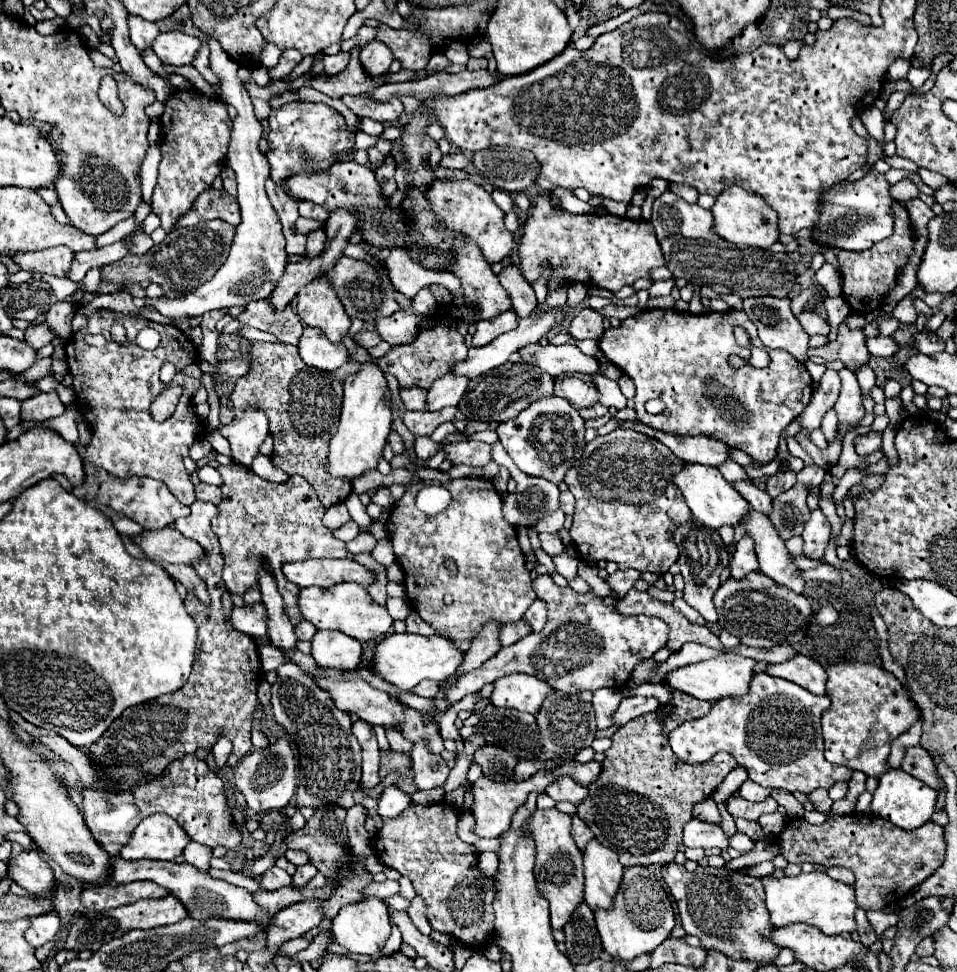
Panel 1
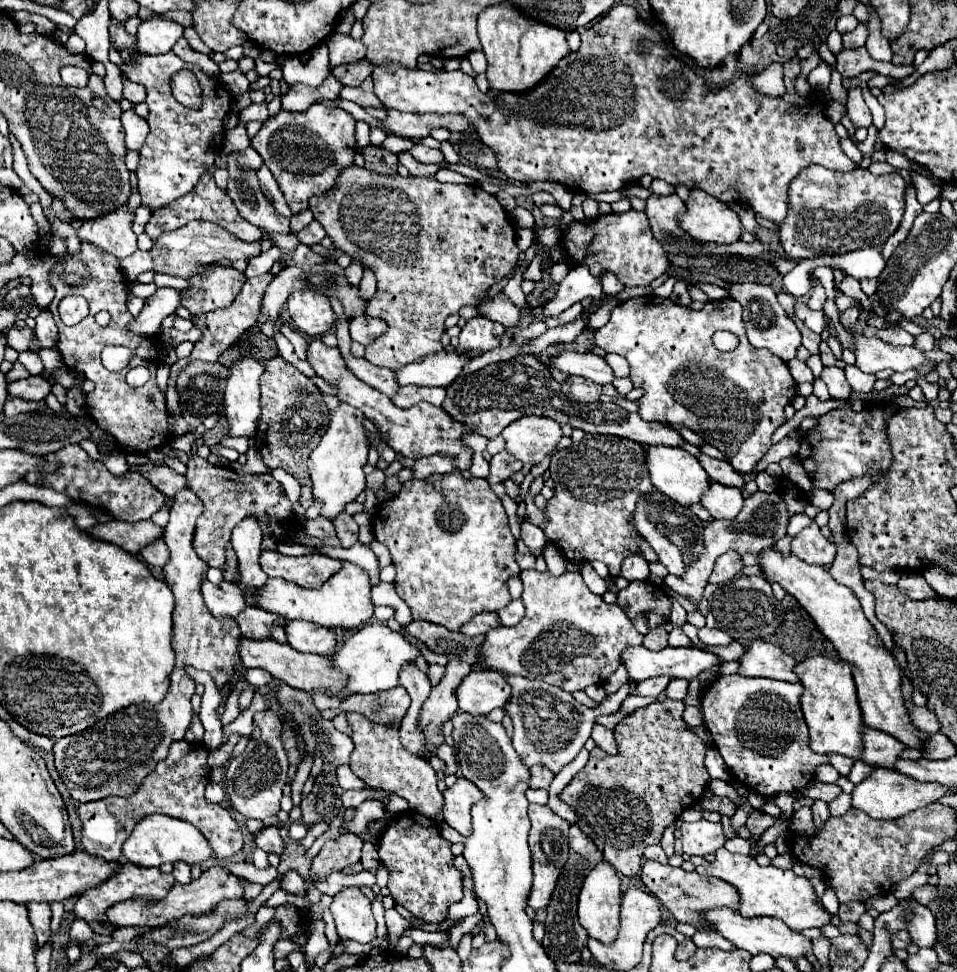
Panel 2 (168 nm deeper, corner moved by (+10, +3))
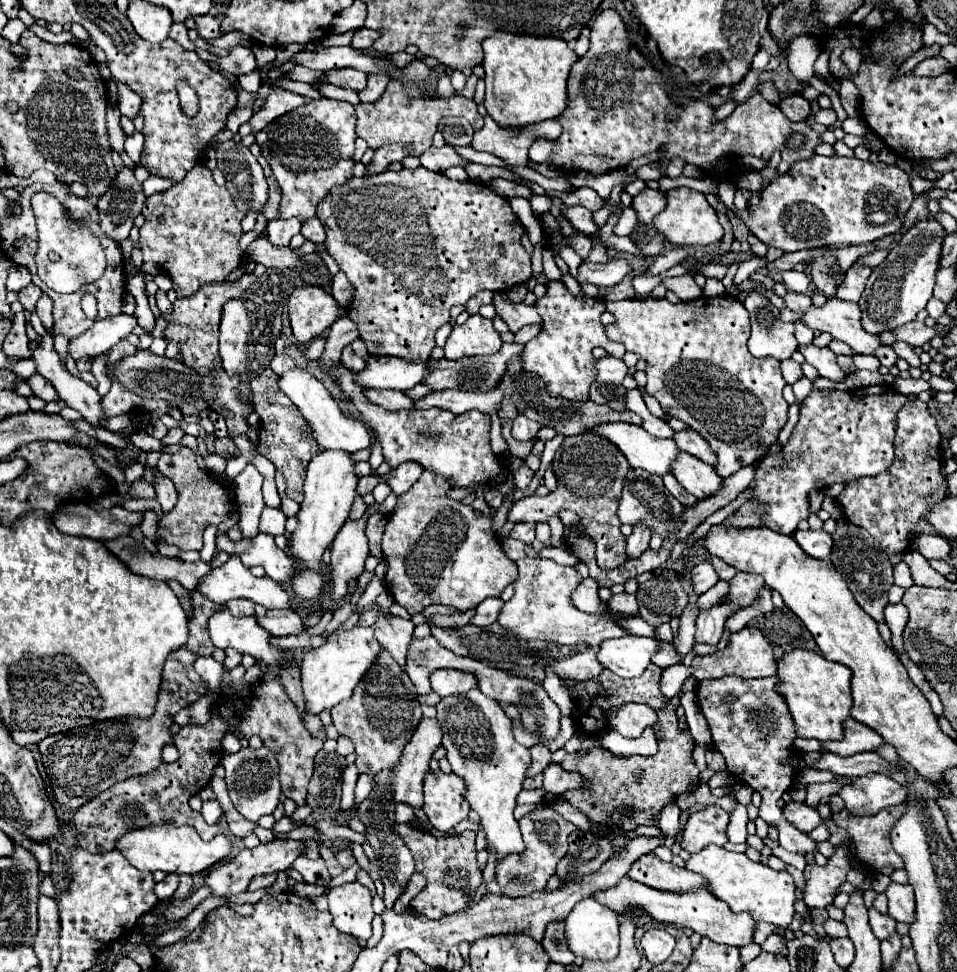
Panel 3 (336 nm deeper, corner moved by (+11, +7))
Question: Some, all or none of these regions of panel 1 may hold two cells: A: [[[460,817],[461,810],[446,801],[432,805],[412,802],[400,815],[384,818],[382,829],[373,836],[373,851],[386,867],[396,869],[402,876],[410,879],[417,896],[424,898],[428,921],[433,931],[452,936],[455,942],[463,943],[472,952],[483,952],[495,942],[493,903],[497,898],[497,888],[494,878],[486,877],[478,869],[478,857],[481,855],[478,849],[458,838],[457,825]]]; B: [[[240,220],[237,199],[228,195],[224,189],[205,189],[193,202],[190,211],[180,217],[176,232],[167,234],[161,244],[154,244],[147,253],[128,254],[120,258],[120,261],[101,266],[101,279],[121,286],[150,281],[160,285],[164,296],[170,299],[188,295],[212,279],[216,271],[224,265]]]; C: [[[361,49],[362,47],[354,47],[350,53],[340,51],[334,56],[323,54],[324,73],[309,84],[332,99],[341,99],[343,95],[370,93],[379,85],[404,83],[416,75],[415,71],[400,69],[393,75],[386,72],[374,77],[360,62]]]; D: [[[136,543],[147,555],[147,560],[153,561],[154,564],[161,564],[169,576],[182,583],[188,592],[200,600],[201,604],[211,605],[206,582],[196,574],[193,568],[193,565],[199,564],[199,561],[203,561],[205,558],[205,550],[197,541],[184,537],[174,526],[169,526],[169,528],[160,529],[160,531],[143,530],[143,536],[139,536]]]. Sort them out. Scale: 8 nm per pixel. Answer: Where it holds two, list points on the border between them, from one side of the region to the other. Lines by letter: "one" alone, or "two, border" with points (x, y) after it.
A: one
B: two, border (235, 227), (226, 220), (211, 219), (199, 222), (193, 226), (179, 228)
C: two, border (350, 53), (347, 64), (340, 72), (331, 76), (323, 73)
D: two, border (161, 564), (183, 563), (192, 568)

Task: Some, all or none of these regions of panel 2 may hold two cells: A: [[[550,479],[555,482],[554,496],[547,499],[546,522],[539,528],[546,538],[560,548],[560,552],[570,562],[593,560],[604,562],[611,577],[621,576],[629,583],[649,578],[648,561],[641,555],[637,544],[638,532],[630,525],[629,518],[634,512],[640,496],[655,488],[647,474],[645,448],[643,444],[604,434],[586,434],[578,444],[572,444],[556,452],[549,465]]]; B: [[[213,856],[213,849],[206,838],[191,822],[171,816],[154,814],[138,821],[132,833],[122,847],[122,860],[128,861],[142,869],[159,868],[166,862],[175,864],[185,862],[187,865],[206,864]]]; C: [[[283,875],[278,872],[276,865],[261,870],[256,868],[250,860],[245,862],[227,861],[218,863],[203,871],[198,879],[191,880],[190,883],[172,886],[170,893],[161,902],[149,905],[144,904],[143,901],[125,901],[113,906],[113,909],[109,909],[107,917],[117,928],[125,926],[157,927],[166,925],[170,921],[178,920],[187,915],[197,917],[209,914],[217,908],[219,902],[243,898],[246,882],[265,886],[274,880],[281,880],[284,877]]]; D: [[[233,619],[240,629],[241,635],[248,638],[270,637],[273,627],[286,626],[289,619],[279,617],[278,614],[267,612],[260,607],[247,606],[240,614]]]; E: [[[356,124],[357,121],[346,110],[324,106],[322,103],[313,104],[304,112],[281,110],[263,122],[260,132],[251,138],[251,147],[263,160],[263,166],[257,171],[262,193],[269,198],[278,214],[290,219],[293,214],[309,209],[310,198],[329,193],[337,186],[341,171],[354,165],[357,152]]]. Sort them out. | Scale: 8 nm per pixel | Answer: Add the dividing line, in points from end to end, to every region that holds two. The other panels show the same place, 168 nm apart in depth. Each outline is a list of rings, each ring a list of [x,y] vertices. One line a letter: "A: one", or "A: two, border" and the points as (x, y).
A: two, border (640, 553), (629, 554), (621, 562), (619, 574)
B: one
C: two, border (222, 863), (223, 867), (241, 876), (246, 881)
D: one
E: two, border (263, 165), (267, 167), (273, 176), (289, 209), (293, 213)

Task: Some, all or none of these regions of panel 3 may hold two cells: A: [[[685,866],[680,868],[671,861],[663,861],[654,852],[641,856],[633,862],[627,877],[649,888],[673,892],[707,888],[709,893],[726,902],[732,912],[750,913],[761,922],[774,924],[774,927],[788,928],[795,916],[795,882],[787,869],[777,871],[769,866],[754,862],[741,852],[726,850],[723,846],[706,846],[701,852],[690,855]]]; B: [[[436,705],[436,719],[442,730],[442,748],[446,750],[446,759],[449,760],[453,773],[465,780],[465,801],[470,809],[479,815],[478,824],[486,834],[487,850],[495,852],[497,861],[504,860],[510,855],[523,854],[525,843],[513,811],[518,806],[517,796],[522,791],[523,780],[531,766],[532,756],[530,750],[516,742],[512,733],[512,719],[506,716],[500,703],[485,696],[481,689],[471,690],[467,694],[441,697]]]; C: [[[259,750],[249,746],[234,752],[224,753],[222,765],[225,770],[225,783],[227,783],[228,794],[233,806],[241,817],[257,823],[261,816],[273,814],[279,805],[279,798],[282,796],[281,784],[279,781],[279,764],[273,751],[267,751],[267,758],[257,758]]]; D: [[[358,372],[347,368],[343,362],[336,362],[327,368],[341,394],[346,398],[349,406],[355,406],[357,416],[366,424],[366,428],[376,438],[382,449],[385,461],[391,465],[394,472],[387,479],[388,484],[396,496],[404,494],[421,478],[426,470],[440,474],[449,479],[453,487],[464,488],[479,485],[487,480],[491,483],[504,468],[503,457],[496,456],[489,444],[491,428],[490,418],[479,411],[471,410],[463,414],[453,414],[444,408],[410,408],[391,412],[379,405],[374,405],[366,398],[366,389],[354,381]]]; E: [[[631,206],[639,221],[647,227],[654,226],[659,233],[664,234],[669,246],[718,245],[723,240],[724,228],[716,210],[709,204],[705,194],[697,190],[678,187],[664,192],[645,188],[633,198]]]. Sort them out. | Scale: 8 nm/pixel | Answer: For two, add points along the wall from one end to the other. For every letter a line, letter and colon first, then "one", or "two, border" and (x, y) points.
A: two, border (684, 866), (686, 869), (699, 873), (705, 879), (707, 887)
B: one
C: one
D: two, border (395, 469), (400, 463), (408, 460), (417, 462), (424, 469)
E: two, border (666, 192), (664, 208), (653, 219), (654, 225)

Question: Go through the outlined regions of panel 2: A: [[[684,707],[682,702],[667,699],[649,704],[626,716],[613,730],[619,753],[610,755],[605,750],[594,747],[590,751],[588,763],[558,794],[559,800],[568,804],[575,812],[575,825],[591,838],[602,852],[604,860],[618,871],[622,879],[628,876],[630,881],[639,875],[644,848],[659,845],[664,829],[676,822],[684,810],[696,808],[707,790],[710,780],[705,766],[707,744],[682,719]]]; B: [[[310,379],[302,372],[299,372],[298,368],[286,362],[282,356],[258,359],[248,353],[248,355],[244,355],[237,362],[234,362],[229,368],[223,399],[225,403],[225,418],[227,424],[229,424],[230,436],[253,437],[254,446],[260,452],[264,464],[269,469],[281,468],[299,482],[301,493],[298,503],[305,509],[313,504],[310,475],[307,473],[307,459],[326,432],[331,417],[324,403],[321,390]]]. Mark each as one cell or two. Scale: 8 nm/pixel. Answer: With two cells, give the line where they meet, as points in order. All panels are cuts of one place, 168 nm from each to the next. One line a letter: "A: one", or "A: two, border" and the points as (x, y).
A: one
B: two, border (261, 359), (260, 361), (264, 369), (258, 379), (260, 413), (253, 436)

